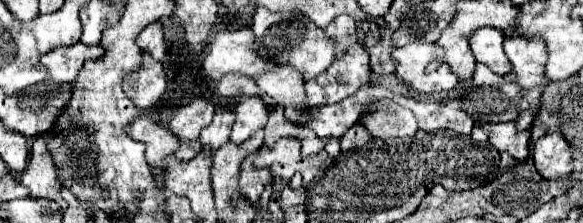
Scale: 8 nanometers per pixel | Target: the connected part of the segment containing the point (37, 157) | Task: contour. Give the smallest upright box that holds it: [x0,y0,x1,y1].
[20,138,64,206]

